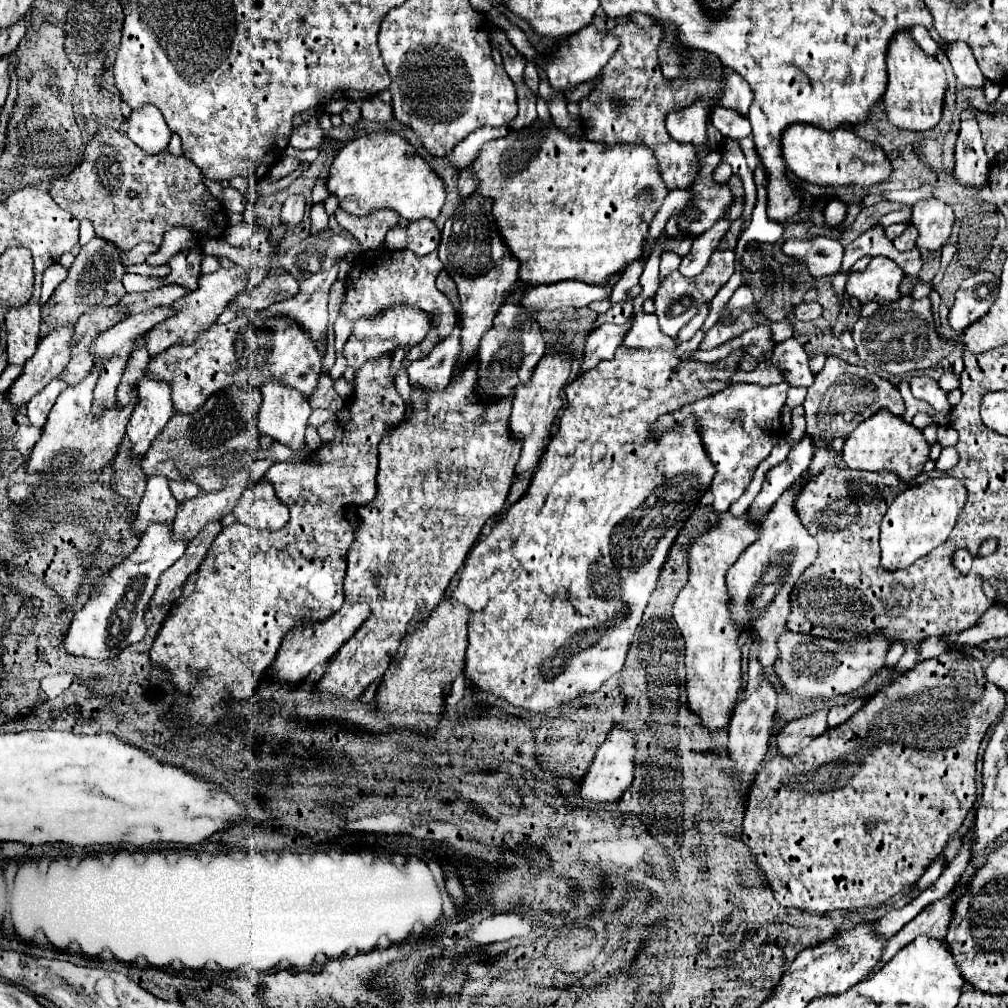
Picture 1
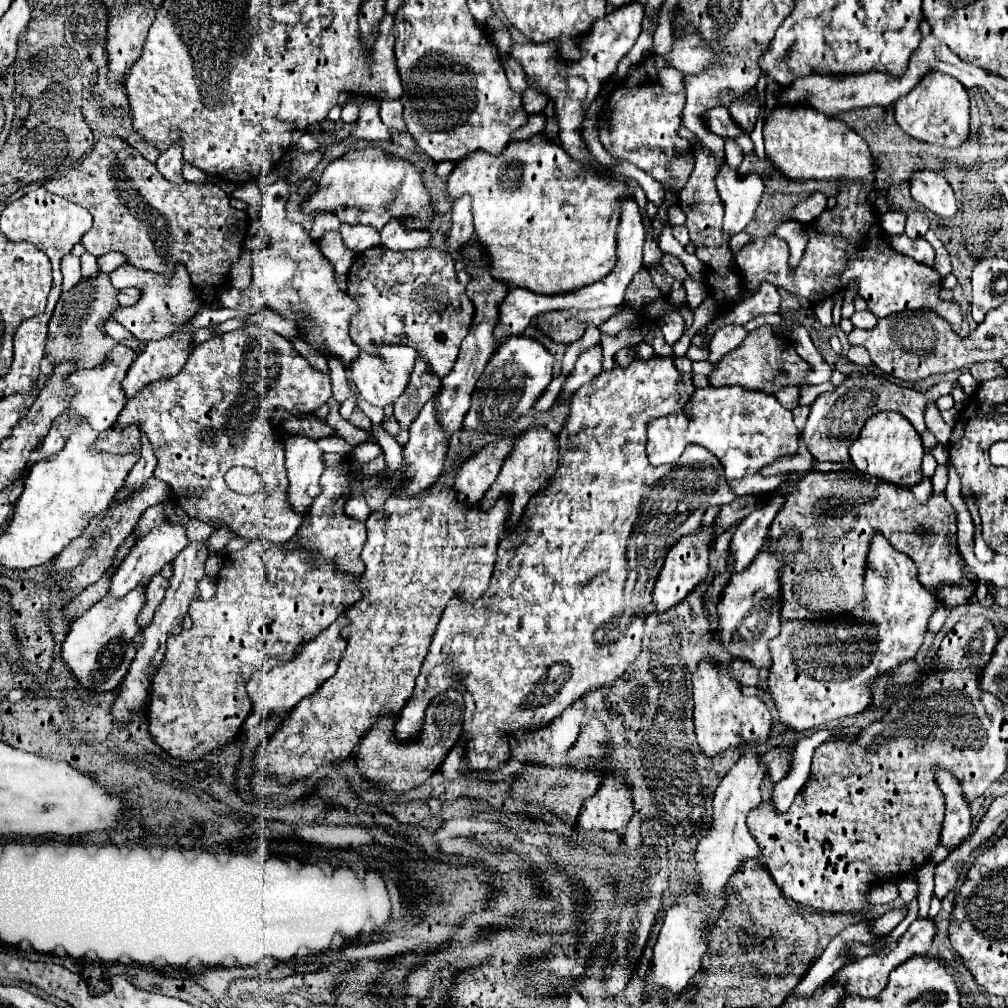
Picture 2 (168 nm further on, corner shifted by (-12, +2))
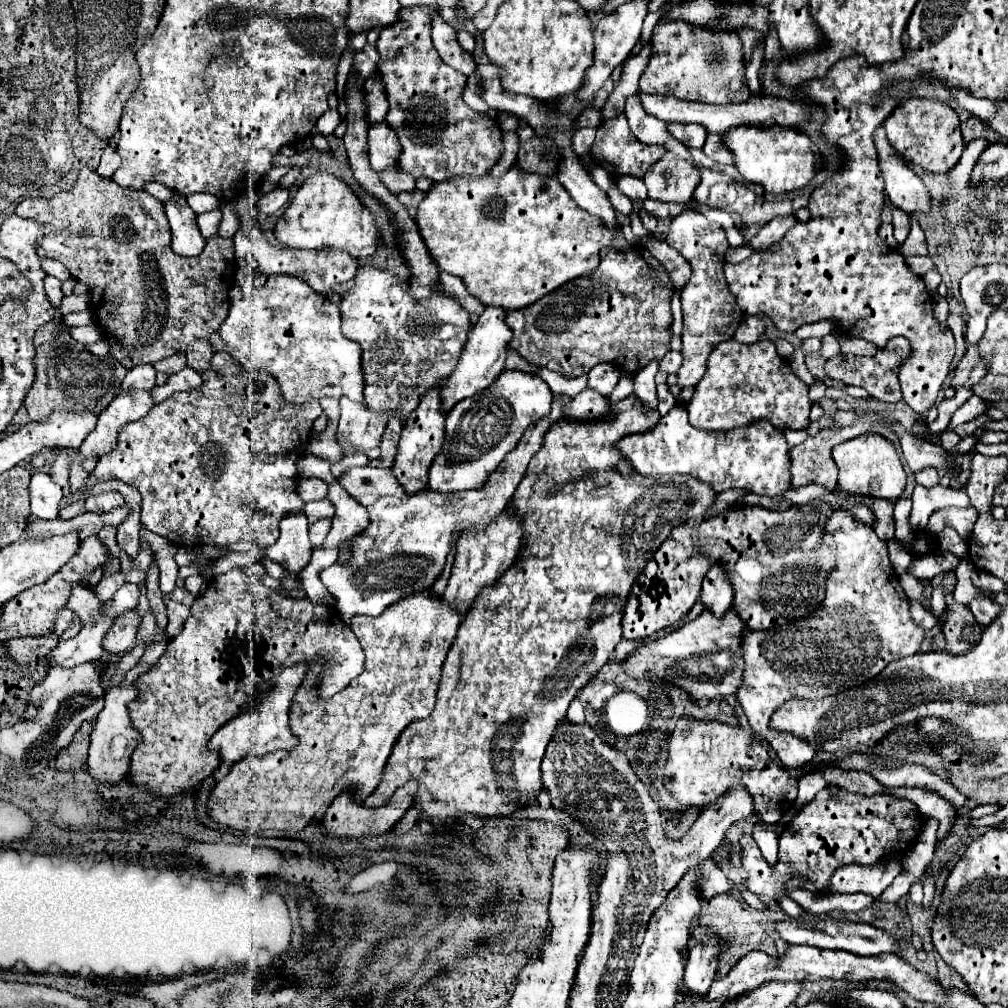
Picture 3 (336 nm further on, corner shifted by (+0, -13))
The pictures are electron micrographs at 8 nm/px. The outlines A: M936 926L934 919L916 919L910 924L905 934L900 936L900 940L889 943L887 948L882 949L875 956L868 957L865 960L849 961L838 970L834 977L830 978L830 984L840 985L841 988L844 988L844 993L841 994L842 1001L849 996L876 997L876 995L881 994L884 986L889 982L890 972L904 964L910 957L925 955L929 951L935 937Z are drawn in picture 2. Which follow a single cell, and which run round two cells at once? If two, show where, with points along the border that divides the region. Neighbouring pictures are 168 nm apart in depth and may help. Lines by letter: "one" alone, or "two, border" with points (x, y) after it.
A: one

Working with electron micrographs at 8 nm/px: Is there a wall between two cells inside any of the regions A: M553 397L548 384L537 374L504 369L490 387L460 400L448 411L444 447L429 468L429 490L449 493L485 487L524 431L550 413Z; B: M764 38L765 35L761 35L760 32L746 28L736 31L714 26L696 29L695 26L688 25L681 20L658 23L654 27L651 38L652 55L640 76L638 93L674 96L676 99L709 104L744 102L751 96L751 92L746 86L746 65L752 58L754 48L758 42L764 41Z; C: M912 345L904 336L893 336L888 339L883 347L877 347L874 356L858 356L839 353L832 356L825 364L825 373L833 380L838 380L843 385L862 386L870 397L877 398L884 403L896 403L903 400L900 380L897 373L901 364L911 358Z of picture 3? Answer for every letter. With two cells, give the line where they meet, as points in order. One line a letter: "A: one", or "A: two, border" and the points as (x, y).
A: one
B: two, border (735, 31), (741, 42), (742, 57), (745, 65)
C: one

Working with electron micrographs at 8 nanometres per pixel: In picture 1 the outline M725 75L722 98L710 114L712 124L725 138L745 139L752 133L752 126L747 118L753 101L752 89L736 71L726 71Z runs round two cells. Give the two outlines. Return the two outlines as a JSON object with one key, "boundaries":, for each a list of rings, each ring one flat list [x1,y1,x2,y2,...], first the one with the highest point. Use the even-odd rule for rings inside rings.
{"boundaries":[[[726,71,725,75,723,94,719,104,721,107,729,107,744,116,748,116,753,101,752,89,750,89,744,77,740,76,736,71]],[[720,104,713,109,712,124,725,136,732,140,741,140,750,137,752,126,747,116,742,115,735,109,721,107]]]}

